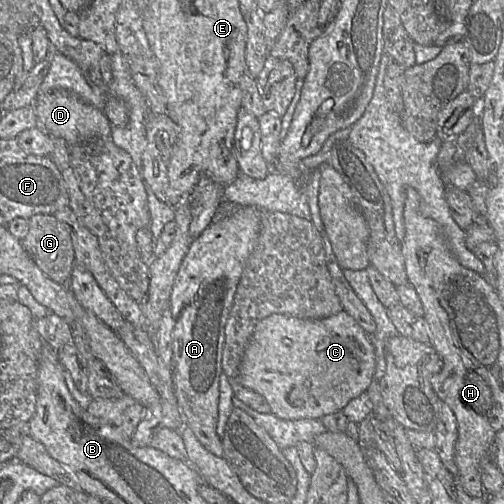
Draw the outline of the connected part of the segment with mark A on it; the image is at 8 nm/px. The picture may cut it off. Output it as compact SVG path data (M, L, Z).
M242 206L233 215L212 223L194 239L178 270L170 297L174 320L174 394L188 426L211 453L223 457L216 432L219 381L225 343L225 326L245 262L260 231L260 209Z

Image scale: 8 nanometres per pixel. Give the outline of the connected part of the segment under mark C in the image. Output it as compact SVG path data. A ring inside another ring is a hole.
M343 310L321 319L275 313L256 324L239 366L239 382L261 394L271 408L270 413L281 419L320 419L324 415L342 411L350 400L366 392L373 379L375 362L370 337Z

